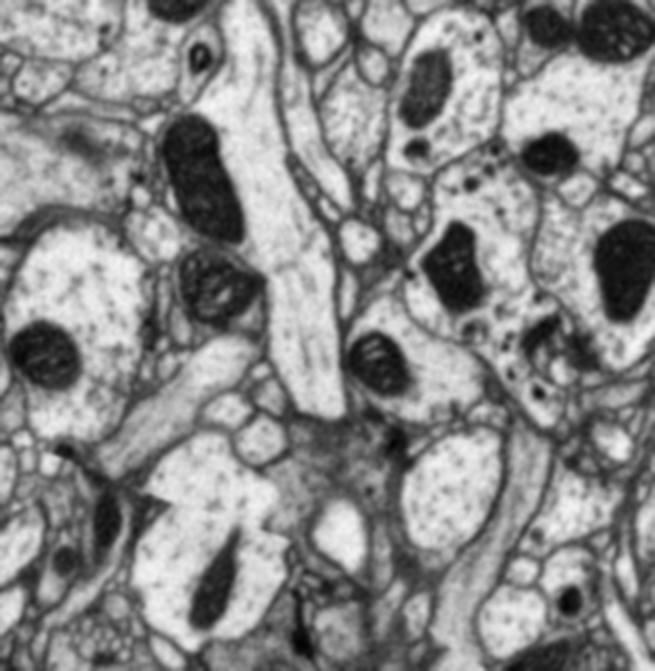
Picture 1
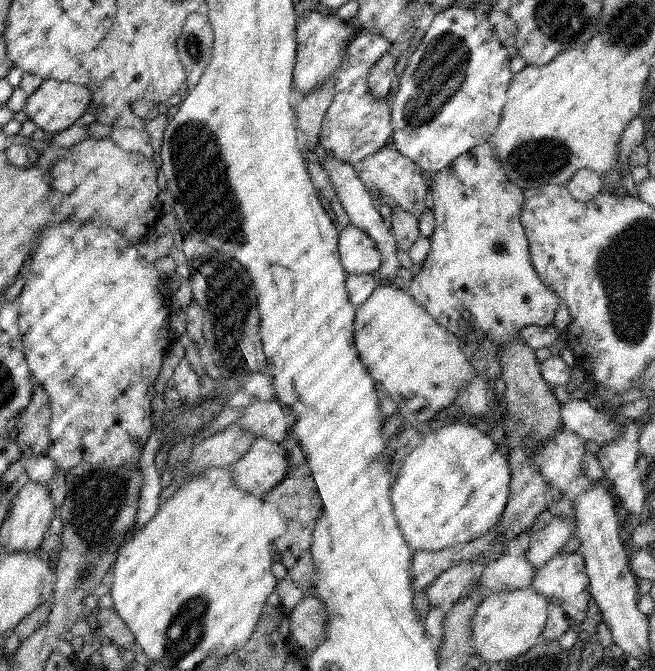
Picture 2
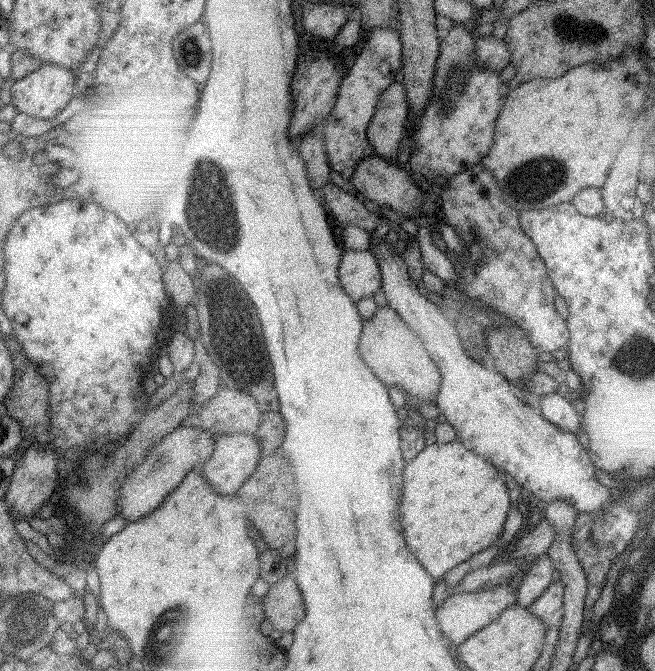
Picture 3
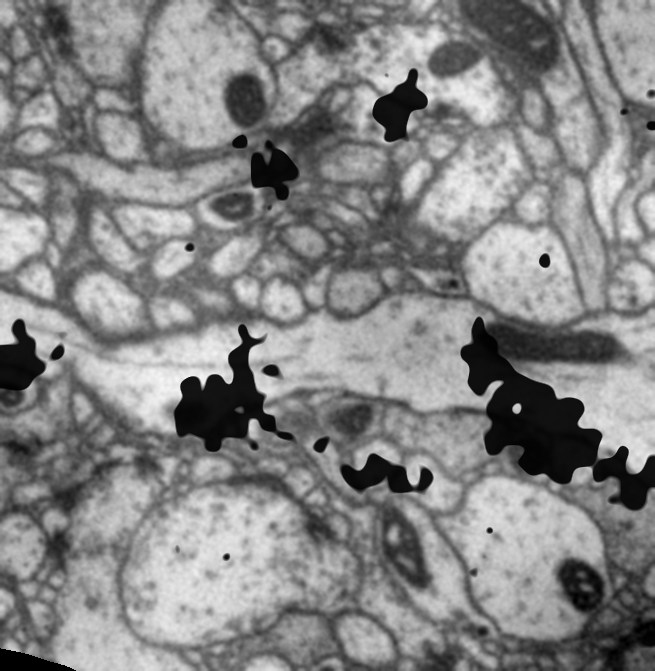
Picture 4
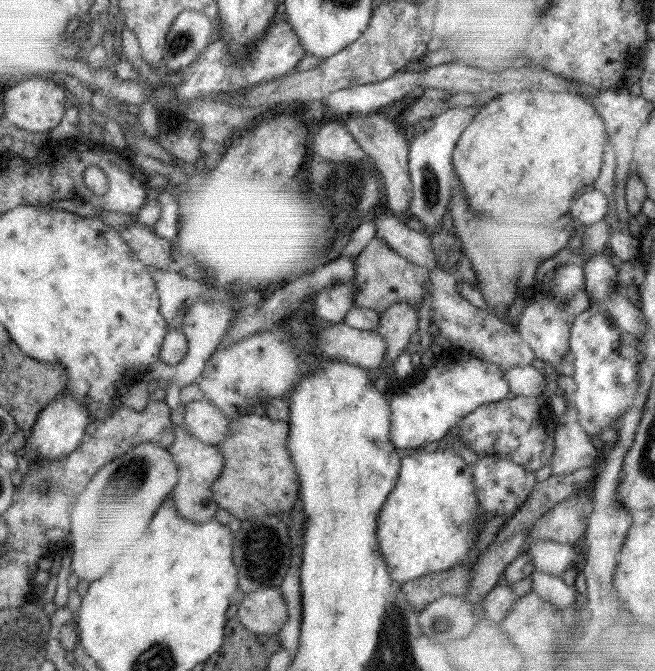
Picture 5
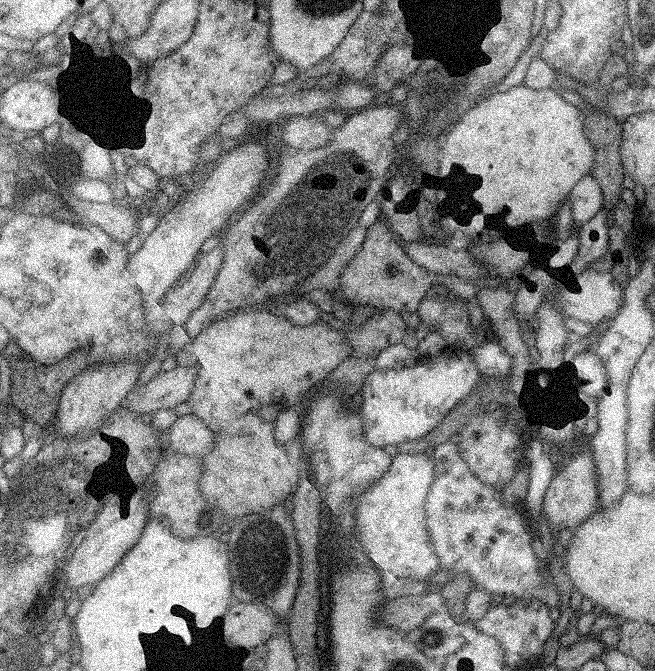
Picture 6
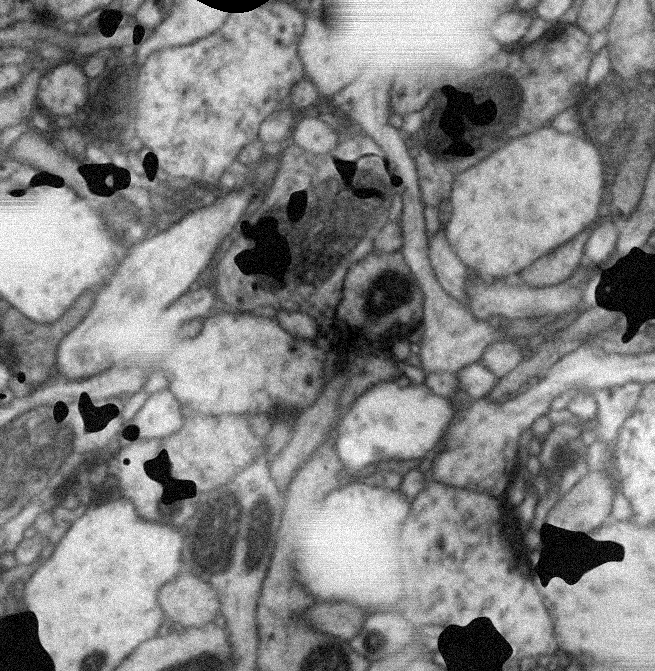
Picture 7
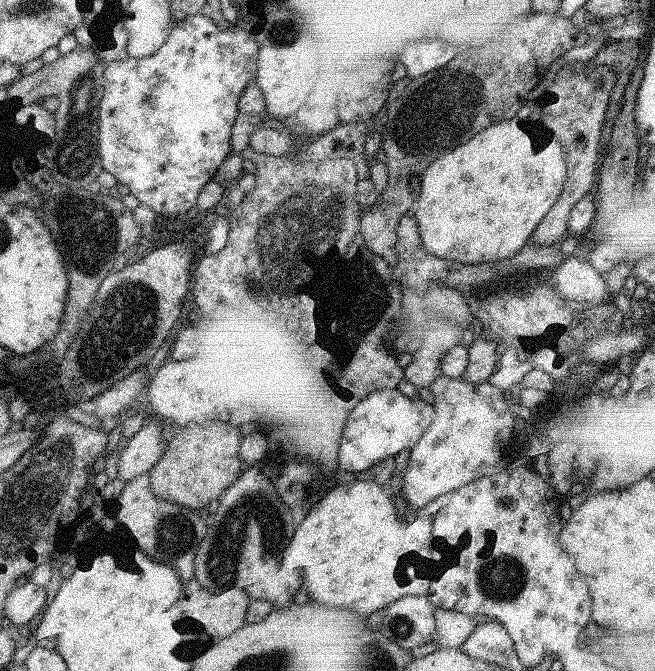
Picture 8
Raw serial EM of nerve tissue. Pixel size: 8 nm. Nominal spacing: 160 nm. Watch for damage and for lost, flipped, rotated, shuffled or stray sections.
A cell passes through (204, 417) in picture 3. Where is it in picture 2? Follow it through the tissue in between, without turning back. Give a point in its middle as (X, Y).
(270, 420)

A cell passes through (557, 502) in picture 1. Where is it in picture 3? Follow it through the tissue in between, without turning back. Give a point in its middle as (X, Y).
(539, 577)

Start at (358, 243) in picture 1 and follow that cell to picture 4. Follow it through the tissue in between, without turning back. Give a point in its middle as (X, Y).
(281, 300)

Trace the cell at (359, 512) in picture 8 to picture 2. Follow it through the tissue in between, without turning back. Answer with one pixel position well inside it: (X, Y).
(452, 489)

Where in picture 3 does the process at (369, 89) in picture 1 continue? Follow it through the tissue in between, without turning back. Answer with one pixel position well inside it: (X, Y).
(346, 144)

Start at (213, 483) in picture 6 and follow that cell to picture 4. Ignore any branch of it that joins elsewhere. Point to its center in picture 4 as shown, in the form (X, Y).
(463, 440)

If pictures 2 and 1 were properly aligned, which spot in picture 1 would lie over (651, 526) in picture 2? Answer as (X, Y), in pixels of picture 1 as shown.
(645, 532)

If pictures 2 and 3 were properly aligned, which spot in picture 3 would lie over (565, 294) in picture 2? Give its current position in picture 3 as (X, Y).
(573, 308)

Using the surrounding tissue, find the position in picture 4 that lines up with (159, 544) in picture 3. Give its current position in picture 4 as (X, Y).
(481, 555)

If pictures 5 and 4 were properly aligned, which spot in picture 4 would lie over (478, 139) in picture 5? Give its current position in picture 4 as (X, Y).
(180, 136)

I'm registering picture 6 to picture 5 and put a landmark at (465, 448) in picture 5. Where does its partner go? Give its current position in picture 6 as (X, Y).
(457, 440)

